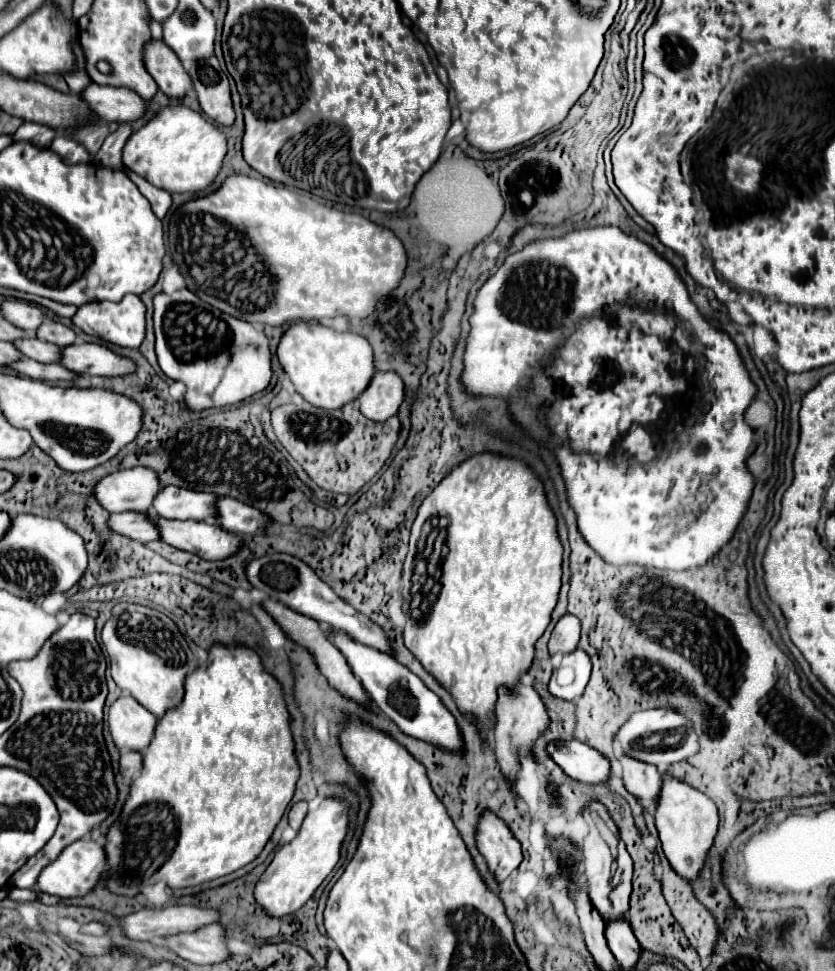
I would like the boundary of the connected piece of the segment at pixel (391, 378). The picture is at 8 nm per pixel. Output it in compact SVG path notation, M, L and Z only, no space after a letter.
M376 372L368 388L358 396L360 412L374 422L394 416L404 400L404 382L396 372Z

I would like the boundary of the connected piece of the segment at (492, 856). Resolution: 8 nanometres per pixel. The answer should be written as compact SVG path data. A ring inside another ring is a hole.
M490 812L480 818L476 840L478 850L488 862L488 870L494 874L496 882L502 884L522 862L518 840L512 836L510 828Z

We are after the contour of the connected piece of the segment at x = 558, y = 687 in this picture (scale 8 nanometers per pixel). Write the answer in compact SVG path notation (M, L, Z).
M576 648L576 652L564 654L560 666L554 670L548 690L562 700L576 700L584 694L590 678L590 656Z

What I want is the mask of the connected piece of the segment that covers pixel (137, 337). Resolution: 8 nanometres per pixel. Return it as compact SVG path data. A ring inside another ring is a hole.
M126 294L120 302L90 302L80 306L78 312L72 316L72 322L86 334L96 336L100 340L106 340L124 348L138 348L144 340L146 306L142 304L140 296Z

